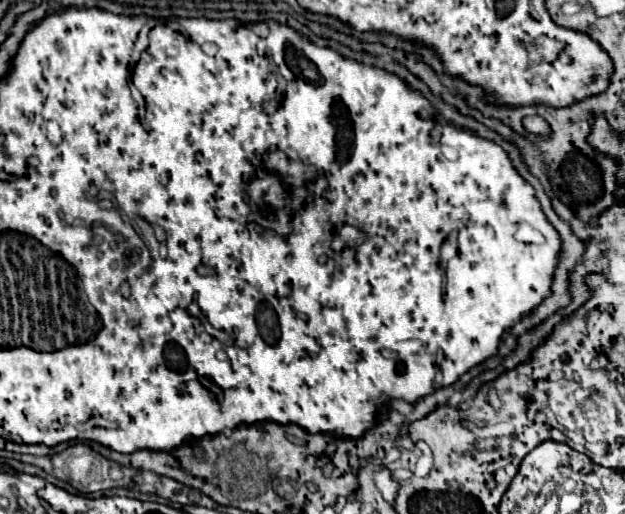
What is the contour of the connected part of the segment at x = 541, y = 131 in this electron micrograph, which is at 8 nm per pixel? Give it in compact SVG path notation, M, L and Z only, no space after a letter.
M525 117L523 123L525 123L525 129L529 129L529 131L535 133L535 135L545 135L545 133L549 133L549 127L547 127L547 123L545 123L541 117Z

